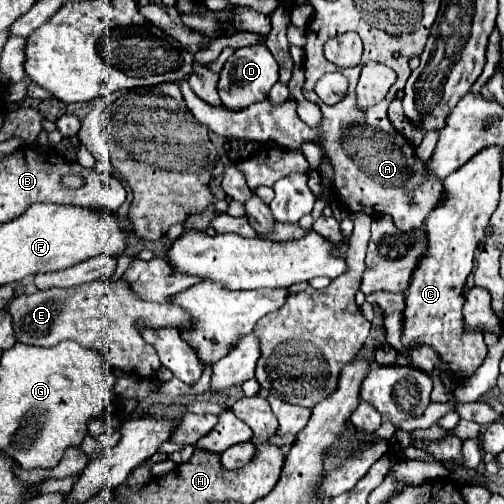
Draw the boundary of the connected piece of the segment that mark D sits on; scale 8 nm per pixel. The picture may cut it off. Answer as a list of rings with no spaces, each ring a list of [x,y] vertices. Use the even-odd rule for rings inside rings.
[[[250,46],[238,48],[224,64],[218,82],[218,94],[222,98],[222,106],[238,112],[240,108],[248,108],[254,102],[262,102],[268,98],[270,88],[278,82],[278,64],[272,58],[266,46]]]

